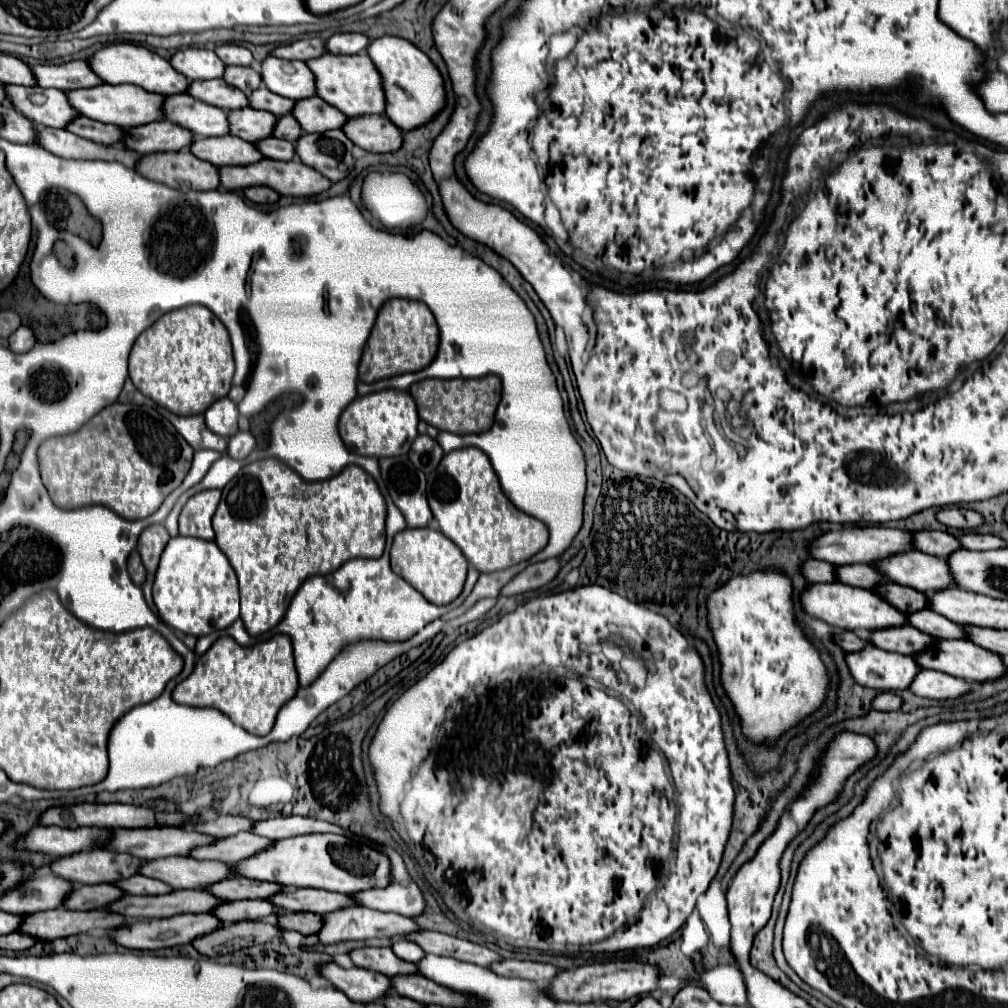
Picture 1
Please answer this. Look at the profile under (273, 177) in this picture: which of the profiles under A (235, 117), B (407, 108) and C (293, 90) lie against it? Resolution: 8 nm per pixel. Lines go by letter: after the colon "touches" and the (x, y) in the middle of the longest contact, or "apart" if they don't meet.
A: apart
B: apart
C: apart

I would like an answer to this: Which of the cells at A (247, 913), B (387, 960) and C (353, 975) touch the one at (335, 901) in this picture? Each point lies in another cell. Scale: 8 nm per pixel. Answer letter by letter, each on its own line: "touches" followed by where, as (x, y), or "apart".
A: touches (272, 904)
B: apart
C: apart

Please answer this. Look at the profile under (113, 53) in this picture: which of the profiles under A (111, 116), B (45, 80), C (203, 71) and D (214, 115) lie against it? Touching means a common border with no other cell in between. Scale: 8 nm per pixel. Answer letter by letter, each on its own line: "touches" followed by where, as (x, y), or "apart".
A: touches (135, 85)
B: touches (93, 71)
C: touches (178, 71)
D: touches (175, 93)

